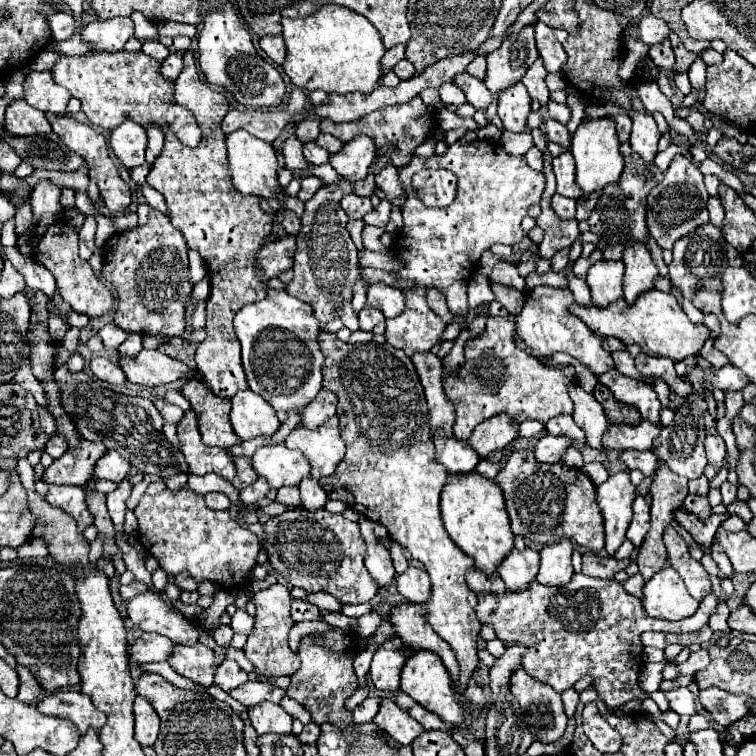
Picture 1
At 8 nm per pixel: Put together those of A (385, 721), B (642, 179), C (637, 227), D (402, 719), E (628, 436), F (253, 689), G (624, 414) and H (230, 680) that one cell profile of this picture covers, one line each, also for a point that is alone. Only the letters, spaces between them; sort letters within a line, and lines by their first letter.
A D
B C
E
F
G
H

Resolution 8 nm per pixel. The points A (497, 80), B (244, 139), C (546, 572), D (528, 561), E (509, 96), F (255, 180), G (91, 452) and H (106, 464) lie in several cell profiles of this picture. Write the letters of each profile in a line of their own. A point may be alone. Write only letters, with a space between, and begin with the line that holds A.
A
B F
C
D
E
G
H

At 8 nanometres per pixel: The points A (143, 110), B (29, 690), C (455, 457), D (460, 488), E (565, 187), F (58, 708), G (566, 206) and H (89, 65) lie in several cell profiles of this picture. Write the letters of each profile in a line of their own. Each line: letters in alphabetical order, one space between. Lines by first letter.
A H
B
C
D
E
F
G

